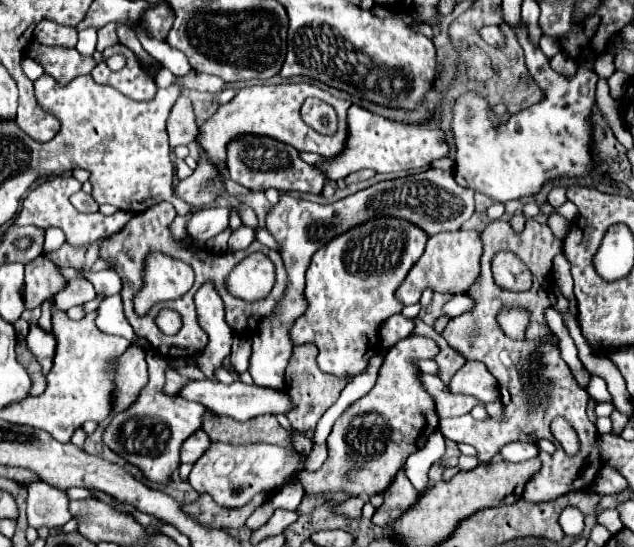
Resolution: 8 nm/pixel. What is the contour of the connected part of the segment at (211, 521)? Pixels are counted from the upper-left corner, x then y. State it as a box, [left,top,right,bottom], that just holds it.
[185,491,273,529]

